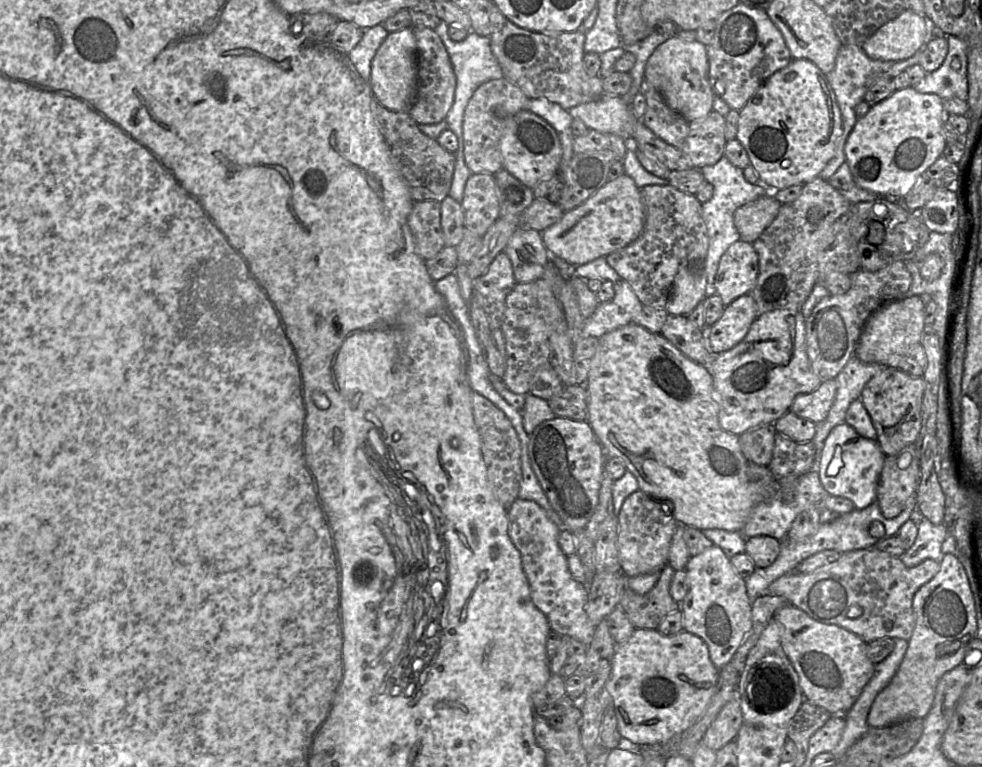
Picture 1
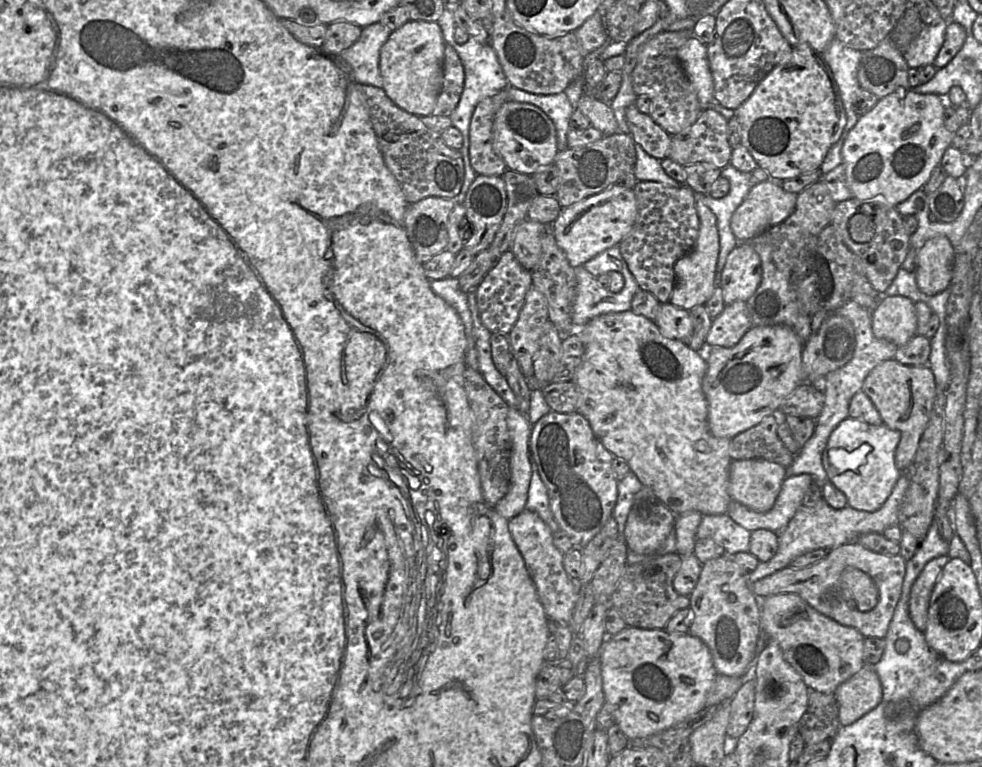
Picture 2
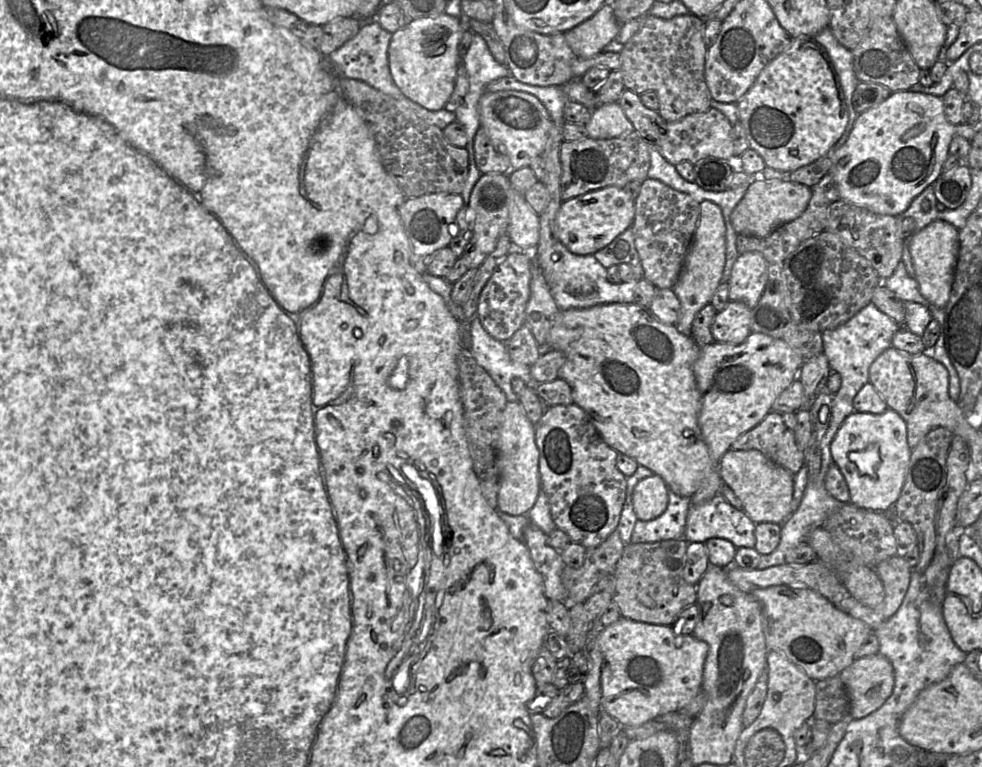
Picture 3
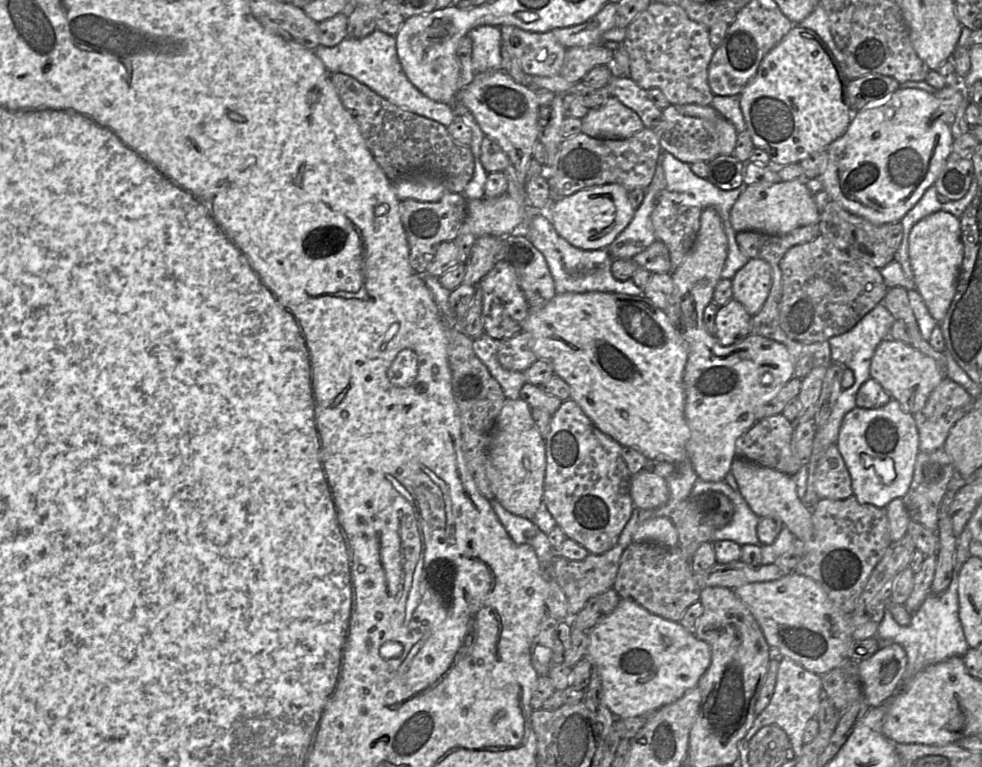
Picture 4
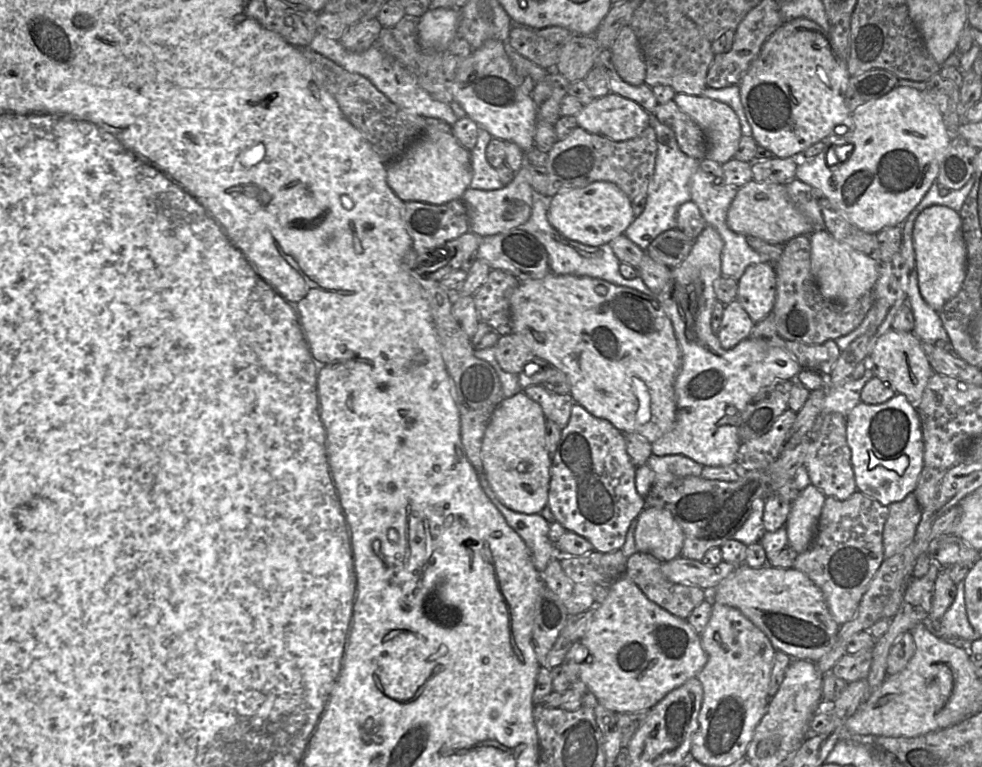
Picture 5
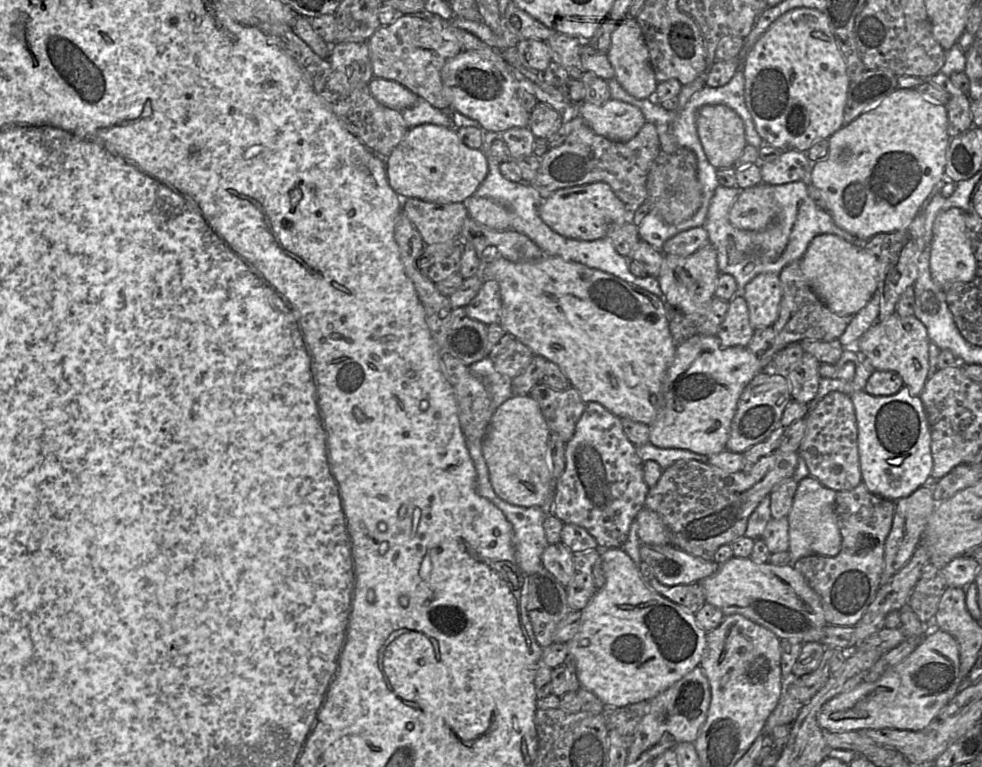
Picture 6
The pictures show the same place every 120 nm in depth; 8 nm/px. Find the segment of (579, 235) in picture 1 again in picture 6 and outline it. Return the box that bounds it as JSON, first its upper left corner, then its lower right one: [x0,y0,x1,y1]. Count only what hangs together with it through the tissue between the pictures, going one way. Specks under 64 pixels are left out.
[539,182,630,241]

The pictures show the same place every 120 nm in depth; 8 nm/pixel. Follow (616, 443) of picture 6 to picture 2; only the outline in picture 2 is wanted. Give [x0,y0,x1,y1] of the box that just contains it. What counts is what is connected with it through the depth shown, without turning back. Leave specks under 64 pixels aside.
[530,411,618,547]

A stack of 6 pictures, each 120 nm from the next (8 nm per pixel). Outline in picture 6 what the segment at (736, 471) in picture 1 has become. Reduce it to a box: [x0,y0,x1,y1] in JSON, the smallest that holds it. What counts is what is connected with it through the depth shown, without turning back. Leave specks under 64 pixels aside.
[481,256,676,426]

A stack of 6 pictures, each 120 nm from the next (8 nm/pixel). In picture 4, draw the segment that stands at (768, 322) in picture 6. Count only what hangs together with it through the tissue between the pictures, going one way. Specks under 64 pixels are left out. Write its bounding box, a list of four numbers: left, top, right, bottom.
[731,258,772,316]

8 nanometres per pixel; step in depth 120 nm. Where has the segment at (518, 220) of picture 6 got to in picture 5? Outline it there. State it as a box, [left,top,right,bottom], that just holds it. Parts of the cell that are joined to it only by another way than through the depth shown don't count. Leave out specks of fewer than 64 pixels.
[469,128,653,295]

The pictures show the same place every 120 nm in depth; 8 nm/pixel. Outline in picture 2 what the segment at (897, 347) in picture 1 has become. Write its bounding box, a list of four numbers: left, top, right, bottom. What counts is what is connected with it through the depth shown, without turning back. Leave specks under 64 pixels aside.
[870,295,918,347]

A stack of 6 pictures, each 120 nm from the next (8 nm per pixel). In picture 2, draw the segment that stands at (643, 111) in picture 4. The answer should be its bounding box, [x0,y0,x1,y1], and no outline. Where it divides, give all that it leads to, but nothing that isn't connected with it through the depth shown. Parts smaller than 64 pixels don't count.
[626,103,672,160]

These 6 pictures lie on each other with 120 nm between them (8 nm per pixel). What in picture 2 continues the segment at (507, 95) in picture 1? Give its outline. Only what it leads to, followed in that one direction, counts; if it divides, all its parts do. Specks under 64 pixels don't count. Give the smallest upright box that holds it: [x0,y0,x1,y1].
[469,89,507,177]

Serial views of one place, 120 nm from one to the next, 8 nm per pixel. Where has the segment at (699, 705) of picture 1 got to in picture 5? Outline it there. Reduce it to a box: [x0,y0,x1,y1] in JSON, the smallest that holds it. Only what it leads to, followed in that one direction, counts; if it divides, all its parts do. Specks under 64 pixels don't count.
[579,575,708,713]

